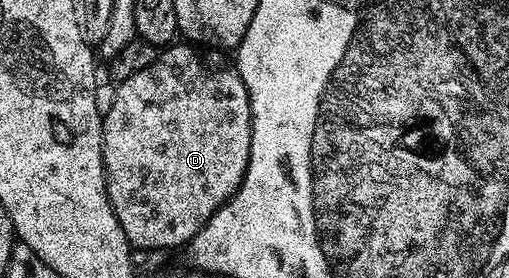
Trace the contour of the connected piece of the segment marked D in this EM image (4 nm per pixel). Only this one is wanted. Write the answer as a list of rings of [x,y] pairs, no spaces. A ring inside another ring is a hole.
[[[170,45],[161,52],[162,55],[151,67],[142,67],[134,71],[122,84],[114,87],[112,105],[102,116],[102,160],[106,170],[106,192],[110,198],[112,209],[120,221],[131,248],[147,247],[150,251],[158,251],[161,247],[178,247],[189,244],[196,232],[206,226],[209,219],[235,195],[243,186],[246,177],[246,165],[252,159],[252,101],[246,92],[243,76],[237,70],[226,67],[213,67],[199,48],[194,45]]]

